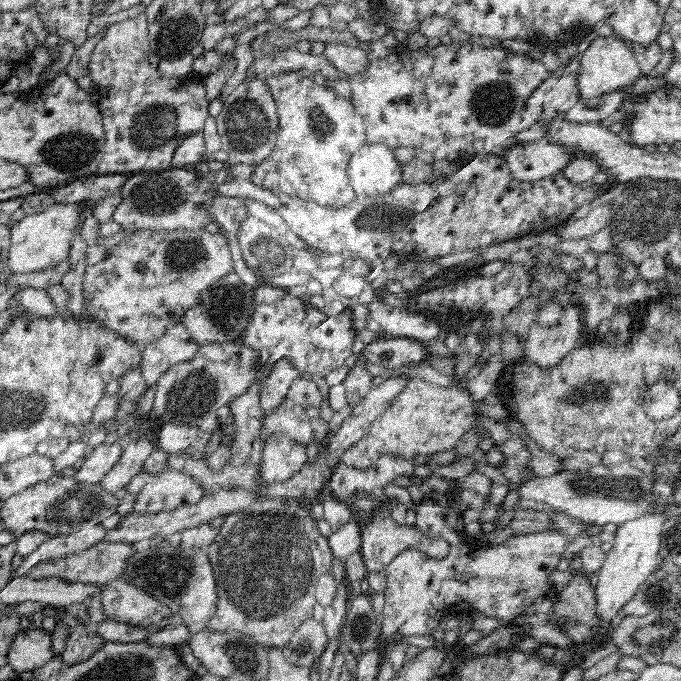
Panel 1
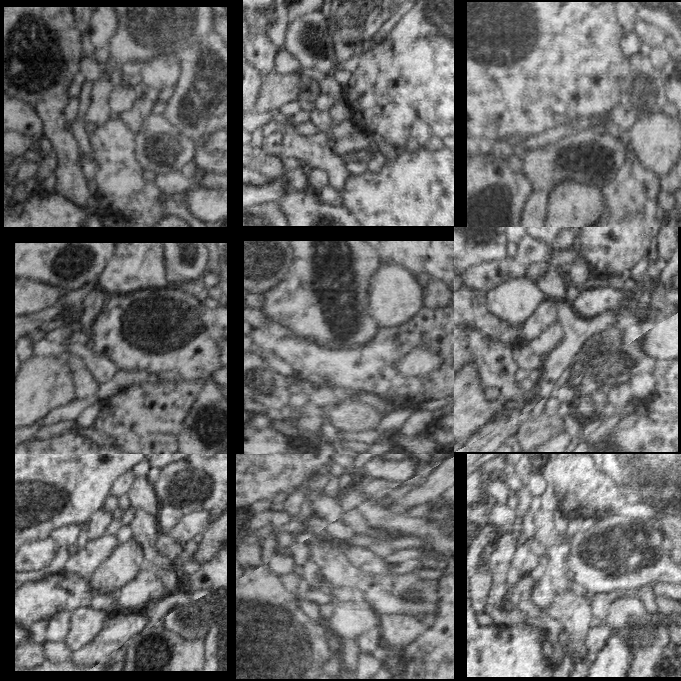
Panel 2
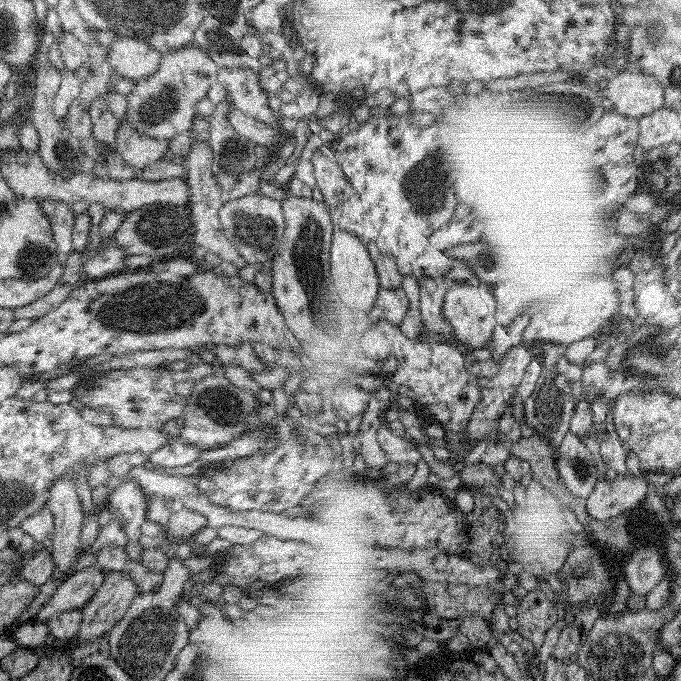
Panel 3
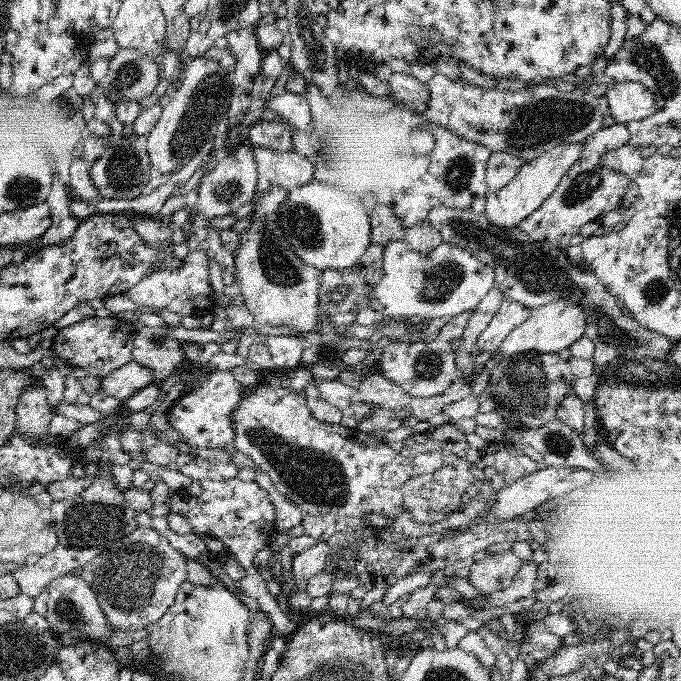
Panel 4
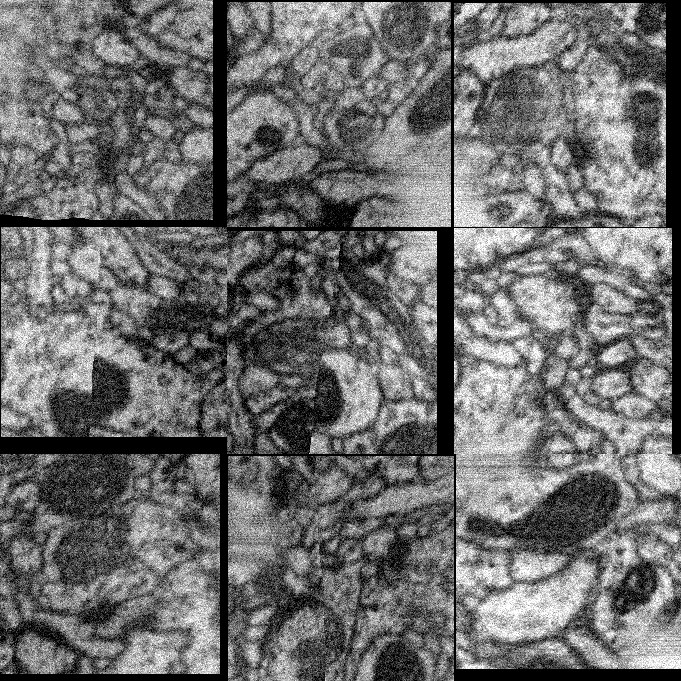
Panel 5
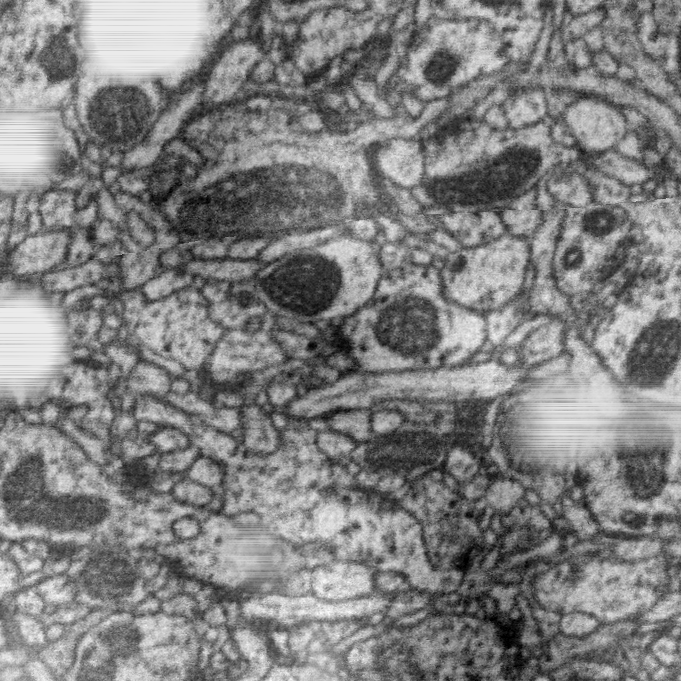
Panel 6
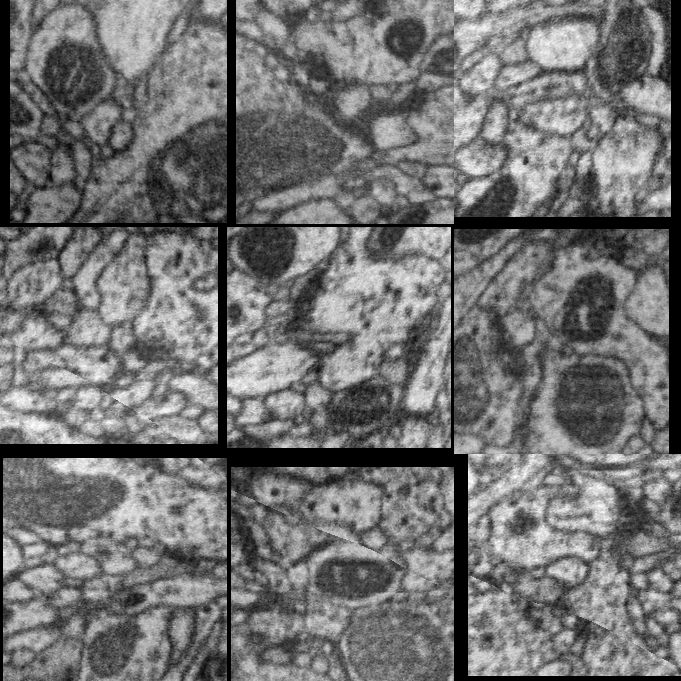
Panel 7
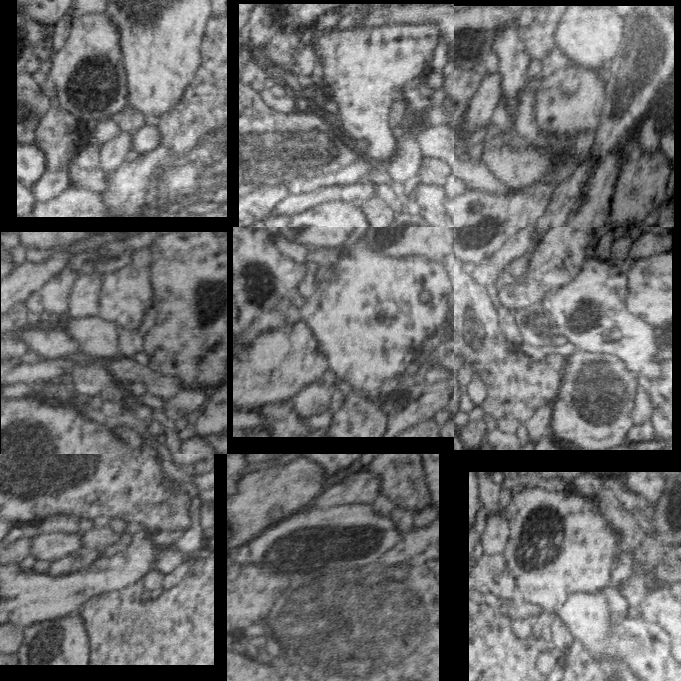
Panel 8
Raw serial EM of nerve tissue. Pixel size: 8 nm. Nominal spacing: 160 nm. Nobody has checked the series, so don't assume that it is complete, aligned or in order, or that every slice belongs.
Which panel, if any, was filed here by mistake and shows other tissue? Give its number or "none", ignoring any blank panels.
none

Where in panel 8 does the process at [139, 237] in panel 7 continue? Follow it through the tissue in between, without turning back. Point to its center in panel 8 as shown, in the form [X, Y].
[127, 294]

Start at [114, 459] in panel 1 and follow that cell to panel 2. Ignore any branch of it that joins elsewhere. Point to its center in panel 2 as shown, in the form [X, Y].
[85, 562]

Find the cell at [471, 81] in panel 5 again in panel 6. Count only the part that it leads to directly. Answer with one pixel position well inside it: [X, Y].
[461, 462]

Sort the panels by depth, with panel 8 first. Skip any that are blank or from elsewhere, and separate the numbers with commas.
8, 7, 6, 5, 4, 3, 2, 1

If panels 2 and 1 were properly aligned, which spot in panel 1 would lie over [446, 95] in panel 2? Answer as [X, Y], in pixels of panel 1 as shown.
[474, 0]

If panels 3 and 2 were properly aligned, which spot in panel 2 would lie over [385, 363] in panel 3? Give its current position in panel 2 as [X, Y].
[410, 387]

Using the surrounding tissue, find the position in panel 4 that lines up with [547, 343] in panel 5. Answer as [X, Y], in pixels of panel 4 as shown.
[86, 390]

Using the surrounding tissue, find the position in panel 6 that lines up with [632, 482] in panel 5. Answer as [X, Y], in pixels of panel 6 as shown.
[565, 144]

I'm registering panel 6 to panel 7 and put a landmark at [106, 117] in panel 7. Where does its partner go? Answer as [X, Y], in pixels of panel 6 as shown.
[134, 168]

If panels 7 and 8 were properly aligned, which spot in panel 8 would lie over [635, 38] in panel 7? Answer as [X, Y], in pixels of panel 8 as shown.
[654, 41]

